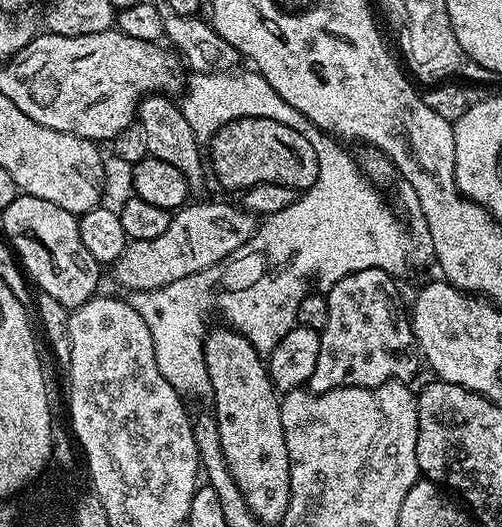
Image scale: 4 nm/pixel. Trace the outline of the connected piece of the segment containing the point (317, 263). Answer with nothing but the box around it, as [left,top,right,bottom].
[130,114,415,397]

